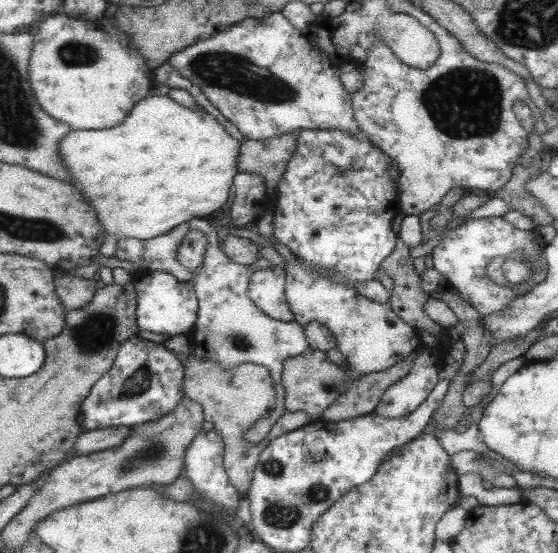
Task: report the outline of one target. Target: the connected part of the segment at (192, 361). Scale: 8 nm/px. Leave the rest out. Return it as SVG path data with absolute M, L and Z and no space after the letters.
M193 353L186 356L186 360L186 381L183 381L183 389L186 390L188 399L204 407L207 421L211 421L214 431L221 435L226 446L226 472L235 489L238 489L243 498L246 498L263 449L281 435L311 423L311 416L302 411L286 411L283 417L267 427L264 432L265 438L257 443L249 443L245 437L247 433L255 434L255 430L262 423L270 421L275 413L273 410L276 405L276 392L270 372L262 365L251 362L243 362L232 369L222 369L217 362L193 356Z

